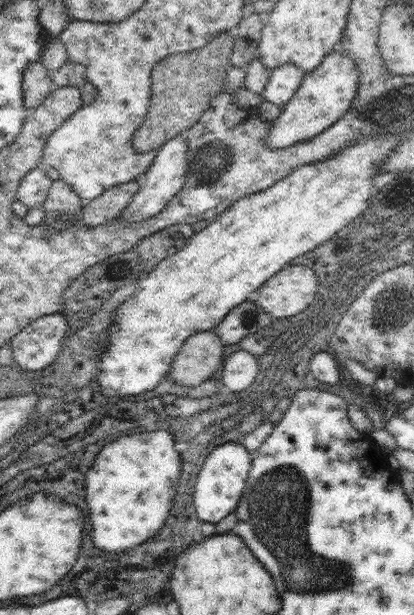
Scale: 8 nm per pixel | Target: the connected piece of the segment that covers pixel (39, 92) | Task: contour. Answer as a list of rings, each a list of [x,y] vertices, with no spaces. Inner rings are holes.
[[[39,60],[31,63],[23,73],[23,100],[25,109],[30,112],[43,103],[54,89],[52,73]]]

